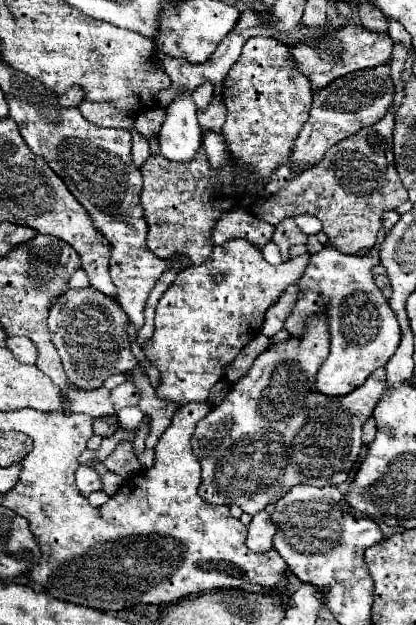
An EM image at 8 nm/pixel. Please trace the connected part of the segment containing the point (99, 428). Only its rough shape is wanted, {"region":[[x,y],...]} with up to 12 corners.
{"region":[[102,416],[94,420],[94,434],[112,436],[118,428],[116,416]]}

